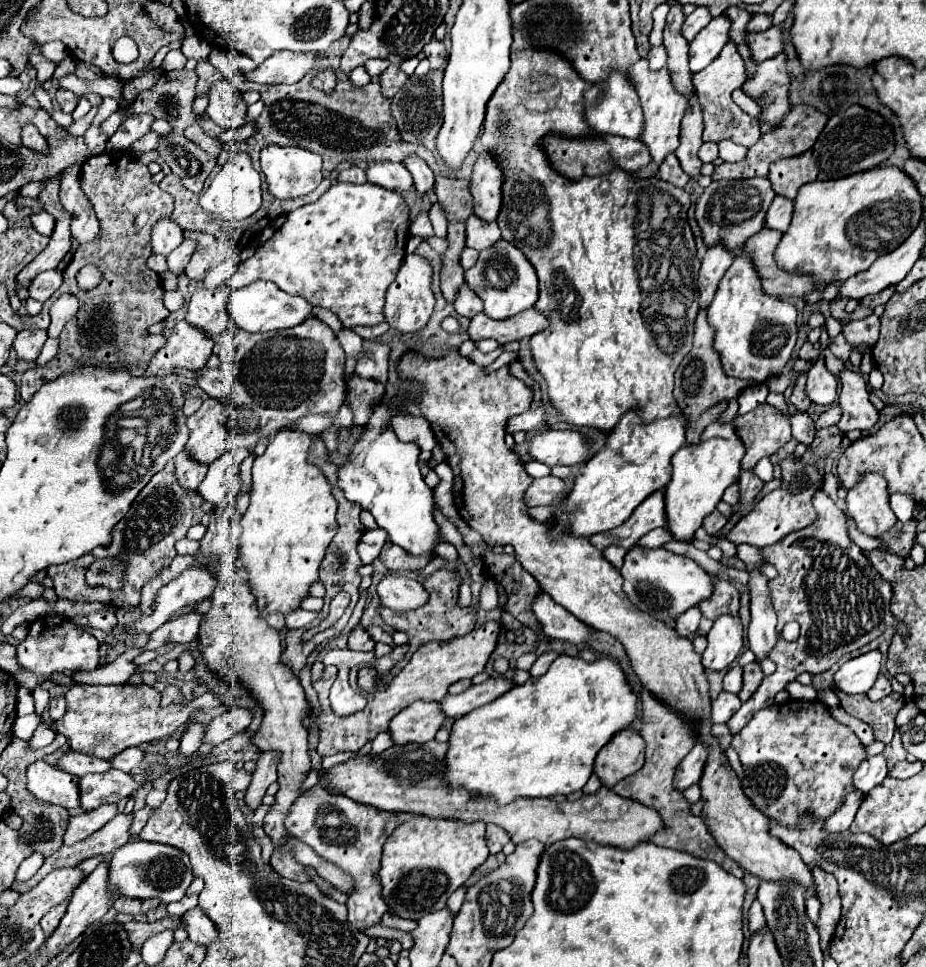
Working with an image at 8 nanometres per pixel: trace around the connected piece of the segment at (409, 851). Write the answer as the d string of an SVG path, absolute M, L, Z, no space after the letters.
M418 817L410 819L398 825L394 833L386 839L386 845L382 849L382 867L380 867L380 879L382 879L382 897L384 901L394 907L398 917L404 919L420 919L426 913L434 913L438 909L446 907L448 897L468 881L468 877L488 859L488 847L484 839L486 825L484 823L462 823L454 819L428 819Z

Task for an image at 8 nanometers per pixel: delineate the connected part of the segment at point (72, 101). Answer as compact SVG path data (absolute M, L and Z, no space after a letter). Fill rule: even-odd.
M58 91L56 101L58 101L58 105L60 105L60 109L64 113L72 113L76 109L76 105L78 105L78 97L74 93L66 93L66 91Z

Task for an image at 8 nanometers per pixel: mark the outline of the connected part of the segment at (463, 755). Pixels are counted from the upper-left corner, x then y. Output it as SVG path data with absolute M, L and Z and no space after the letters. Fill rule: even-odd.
M560 655L548 669L546 675L534 679L530 677L530 681L526 681L524 685L516 685L512 687L508 693L504 693L502 697L494 699L494 703L488 703L488 705L482 705L474 711L470 711L468 715L464 715L462 719L456 719L454 725L452 725L452 735L450 735L450 749L448 749L448 755L446 755L446 779L450 783L450 787L464 787L468 791L480 791L482 795L490 795L492 799L496 799L498 803L510 803L514 801L516 797L554 797L558 793L562 795L570 795L574 791L580 791L588 777L592 775L592 765L594 765L594 757L596 753L622 729L630 729L632 723L636 721L636 711L638 711L638 695L634 693L634 689L630 687L628 679L624 677L624 669L622 665L612 659L612 657L598 657L596 661L584 661L580 657L568 657L568 655Z

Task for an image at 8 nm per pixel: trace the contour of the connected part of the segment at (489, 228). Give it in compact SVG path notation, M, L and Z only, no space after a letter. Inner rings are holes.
M476 215L466 219L466 247L482 251L500 239L500 229L496 223L486 223Z

